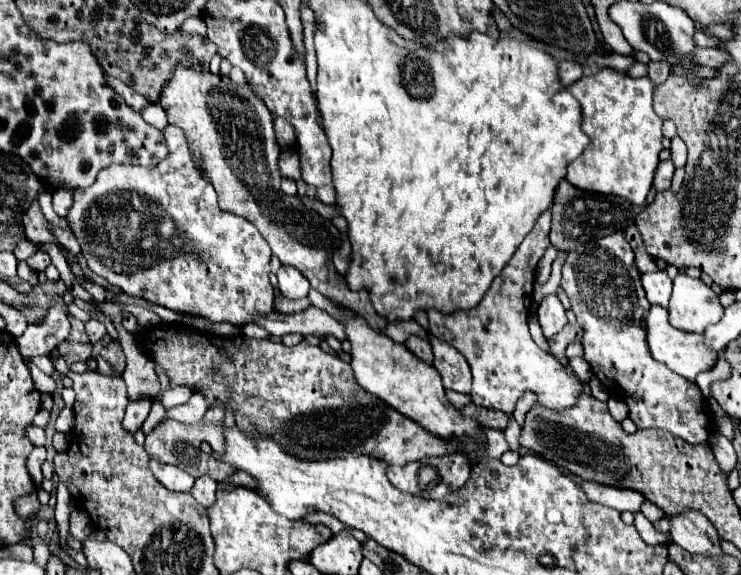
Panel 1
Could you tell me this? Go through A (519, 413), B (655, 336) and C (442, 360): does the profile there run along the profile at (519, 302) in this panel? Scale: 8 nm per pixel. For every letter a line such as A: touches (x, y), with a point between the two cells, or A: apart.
A: touches (522, 395)
B: apart
C: touches (458, 352)

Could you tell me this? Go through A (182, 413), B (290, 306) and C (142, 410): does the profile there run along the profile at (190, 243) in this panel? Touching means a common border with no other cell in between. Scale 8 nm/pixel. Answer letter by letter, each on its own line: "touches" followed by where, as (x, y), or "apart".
A: apart
B: touches (273, 299)
C: apart

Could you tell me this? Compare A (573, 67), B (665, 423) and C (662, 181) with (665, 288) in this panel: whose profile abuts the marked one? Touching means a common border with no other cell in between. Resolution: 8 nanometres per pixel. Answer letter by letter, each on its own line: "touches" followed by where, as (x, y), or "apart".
A: apart
B: touches (644, 290)
C: apart

